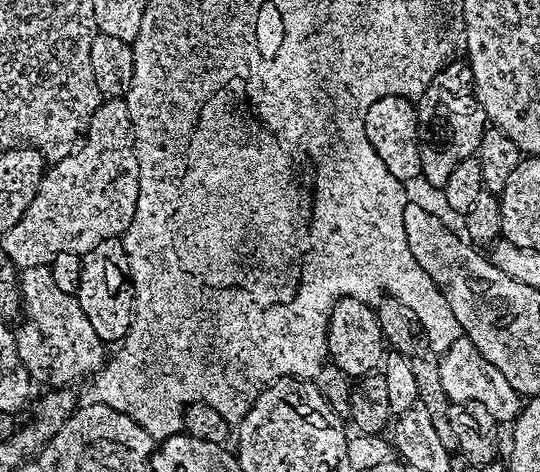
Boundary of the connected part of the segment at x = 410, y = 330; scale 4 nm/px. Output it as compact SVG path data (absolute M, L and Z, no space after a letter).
M384 298L375 305L375 309L387 347L395 355L406 358L406 362L410 365L410 370L414 374L414 382L418 386L417 401L422 406L426 406L426 410L430 414L430 422L434 422L434 430L438 430L438 438L442 438L442 446L446 446L450 450L455 449L456 439L448 417L450 401L446 389L442 386L441 353L434 350L422 322L418 322L418 314L414 314L414 310L410 310L410 306L400 303L395 298Z

